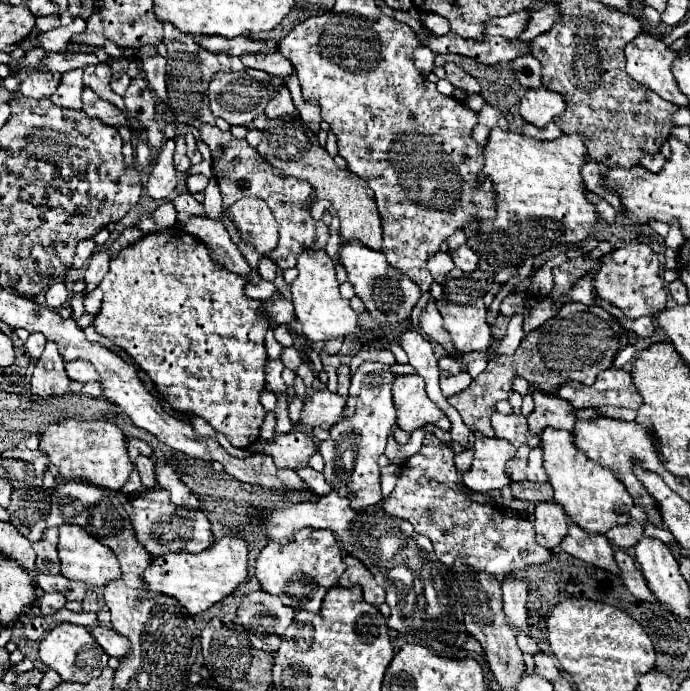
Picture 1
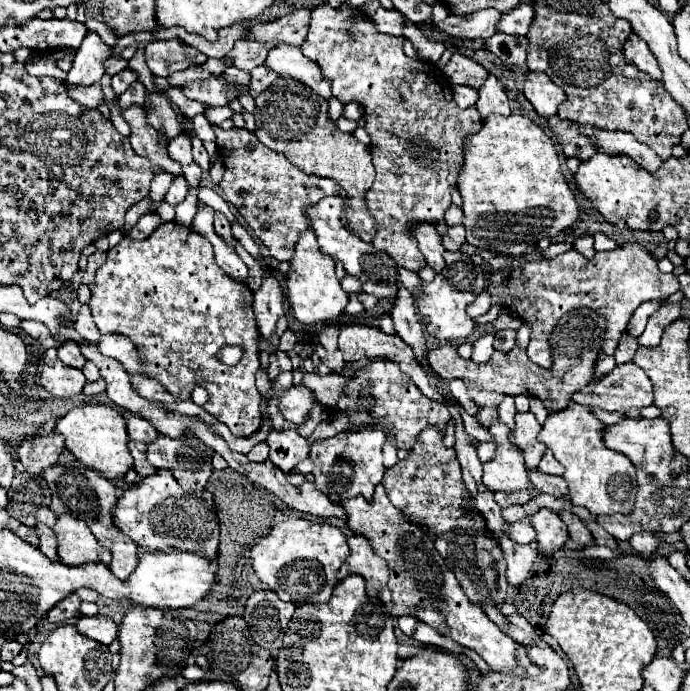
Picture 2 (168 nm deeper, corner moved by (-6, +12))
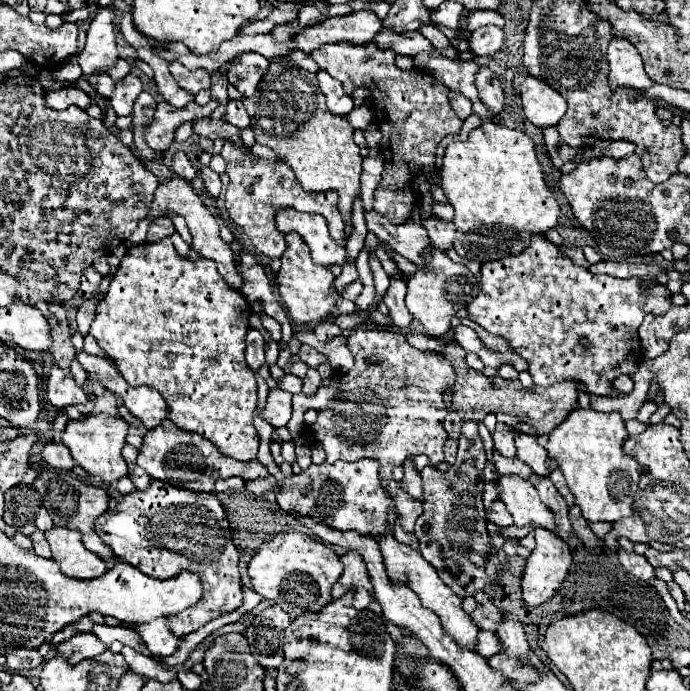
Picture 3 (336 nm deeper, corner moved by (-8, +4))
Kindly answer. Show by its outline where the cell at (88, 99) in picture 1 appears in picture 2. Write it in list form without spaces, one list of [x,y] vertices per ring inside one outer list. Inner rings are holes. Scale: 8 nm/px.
[[[92,84],[92,88],[68,88],[68,94],[78,104],[82,104],[84,108],[90,108],[90,110],[96,110],[104,102],[100,84]]]

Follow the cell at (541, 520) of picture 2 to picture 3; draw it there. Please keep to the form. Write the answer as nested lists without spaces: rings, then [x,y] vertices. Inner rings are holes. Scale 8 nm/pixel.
[[[536,528],[534,534],[536,534],[536,548],[528,556],[526,568],[522,574],[522,602],[530,608],[542,606],[544,602],[554,598],[554,594],[560,590],[566,574],[570,572],[570,564],[572,564],[570,548],[562,538],[558,538],[552,532],[546,532],[544,528]]]

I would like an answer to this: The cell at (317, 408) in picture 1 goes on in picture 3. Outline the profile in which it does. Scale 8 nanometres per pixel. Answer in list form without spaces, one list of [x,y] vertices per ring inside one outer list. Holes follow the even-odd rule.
[[[270,388],[268,392],[268,398],[266,398],[266,406],[264,410],[260,412],[260,416],[274,428],[280,428],[280,426],[286,426],[288,420],[290,420],[290,414],[292,414],[292,394],[290,392],[284,392],[280,388]]]

